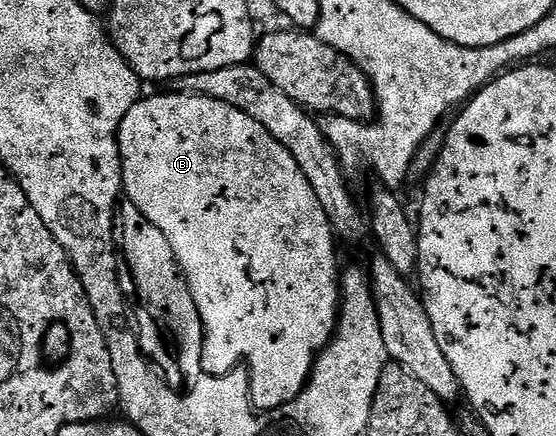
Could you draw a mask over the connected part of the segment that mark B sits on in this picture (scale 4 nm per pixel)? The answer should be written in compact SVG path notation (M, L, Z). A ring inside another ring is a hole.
M171 92L172 94L152 94L141 97L139 102L126 112L118 131L120 139L120 163L124 169L124 184L128 187L130 196L140 205L144 214L148 214L156 232L164 233L163 241L174 252L175 263L186 283L186 289L194 300L193 311L195 317L200 317L200 326L204 329L204 343L198 356L210 356L210 352L222 356L222 348L226 352L238 352L238 356L252 355L253 375L256 382L263 382L272 376L272 398L262 404L264 410L276 410L293 402L304 391L316 359L324 351L324 347L332 341L336 332L336 320L340 317L340 303L342 301L342 270L336 267L336 245L338 239L332 229L330 220L318 204L318 196L314 196L314 188L310 188L310 180L298 168L298 160L290 156L290 152L258 120L246 116L238 108L226 104L222 100L210 100L210 96L201 94L186 94ZM260 326L268 334L272 334L272 346L260 346Z

